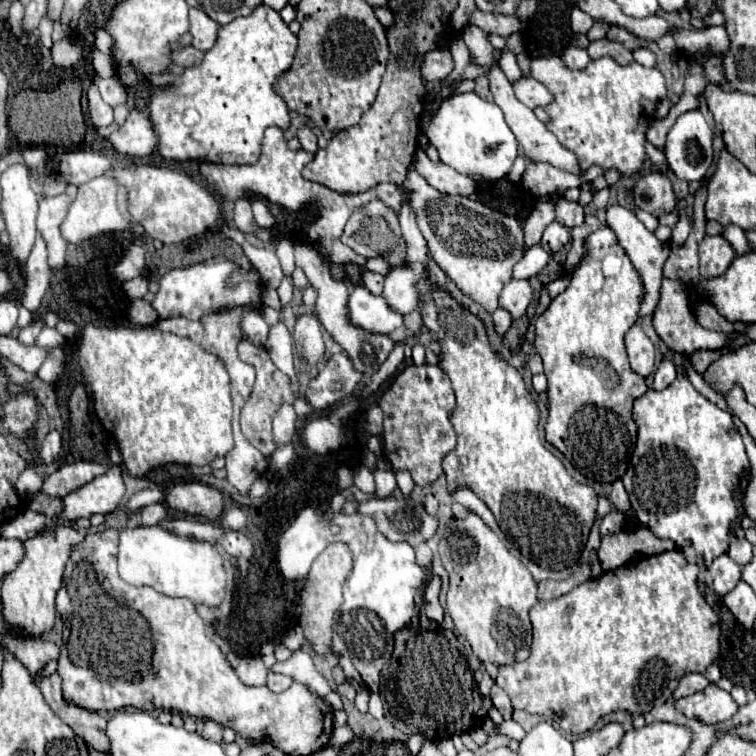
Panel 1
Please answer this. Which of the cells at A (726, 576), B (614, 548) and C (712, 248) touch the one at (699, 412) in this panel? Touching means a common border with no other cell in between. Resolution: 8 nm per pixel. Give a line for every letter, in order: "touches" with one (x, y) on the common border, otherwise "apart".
A: touches (714, 560)
B: touches (656, 535)
C: apart

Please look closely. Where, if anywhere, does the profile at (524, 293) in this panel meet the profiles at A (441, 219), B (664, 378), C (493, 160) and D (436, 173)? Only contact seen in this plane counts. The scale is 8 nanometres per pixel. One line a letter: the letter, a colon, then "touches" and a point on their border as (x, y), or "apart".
A: touches (501, 291)
B: apart
C: apart
D: apart

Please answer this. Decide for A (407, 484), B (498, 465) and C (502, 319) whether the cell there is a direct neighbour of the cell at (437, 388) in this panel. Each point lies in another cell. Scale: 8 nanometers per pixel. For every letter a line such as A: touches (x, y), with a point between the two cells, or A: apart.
A: touches (410, 475)
B: touches (449, 415)
C: apart

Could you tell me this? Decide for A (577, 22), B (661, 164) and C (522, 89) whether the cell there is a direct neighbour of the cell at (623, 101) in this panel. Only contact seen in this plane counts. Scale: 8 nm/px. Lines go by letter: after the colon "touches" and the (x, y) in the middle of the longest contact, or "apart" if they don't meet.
A: apart
B: touches (645, 149)
C: touches (546, 89)

